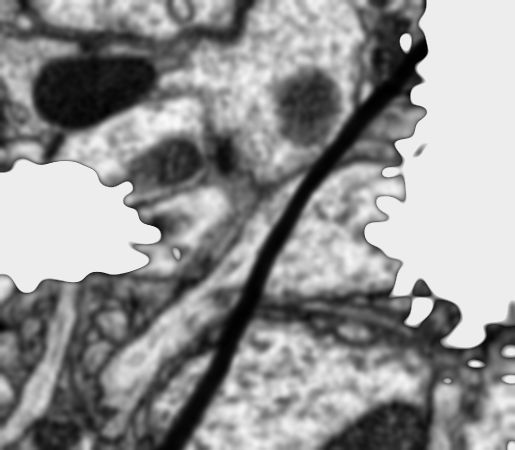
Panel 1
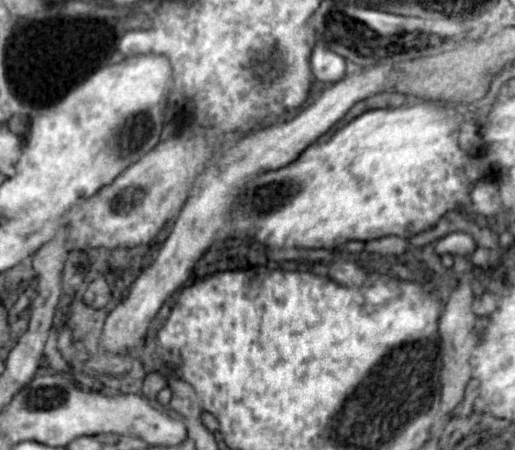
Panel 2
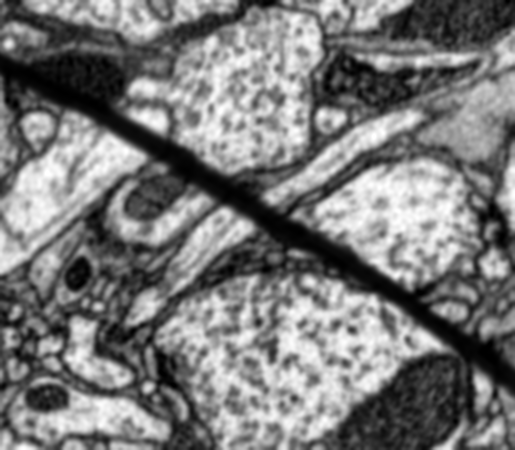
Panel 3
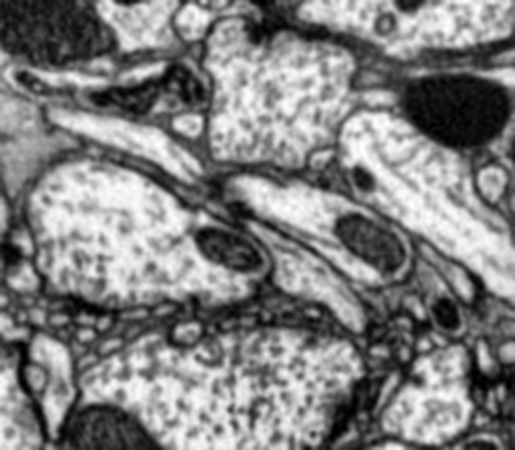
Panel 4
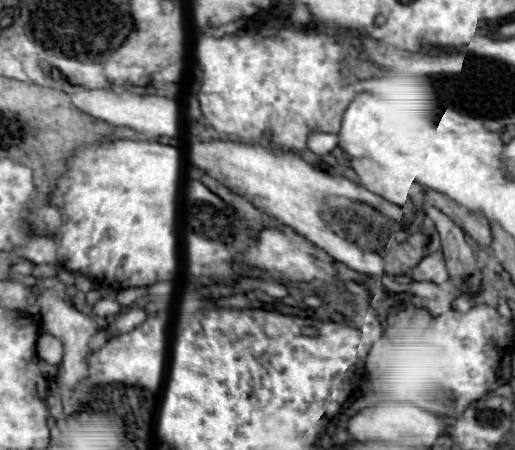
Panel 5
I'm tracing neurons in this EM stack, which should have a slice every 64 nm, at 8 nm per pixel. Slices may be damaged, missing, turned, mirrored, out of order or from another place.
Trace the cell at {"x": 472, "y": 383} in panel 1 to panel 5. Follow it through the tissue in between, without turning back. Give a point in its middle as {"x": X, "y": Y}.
{"x": 49, "y": 349}

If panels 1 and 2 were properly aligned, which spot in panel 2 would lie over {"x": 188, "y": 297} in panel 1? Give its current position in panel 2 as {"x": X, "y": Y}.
{"x": 158, "y": 260}

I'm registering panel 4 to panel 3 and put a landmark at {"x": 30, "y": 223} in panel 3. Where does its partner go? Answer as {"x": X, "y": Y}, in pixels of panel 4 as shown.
{"x": 495, "y": 266}

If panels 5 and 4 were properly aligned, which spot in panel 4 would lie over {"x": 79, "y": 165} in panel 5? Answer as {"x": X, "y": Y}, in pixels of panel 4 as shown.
{"x": 34, "y": 178}

